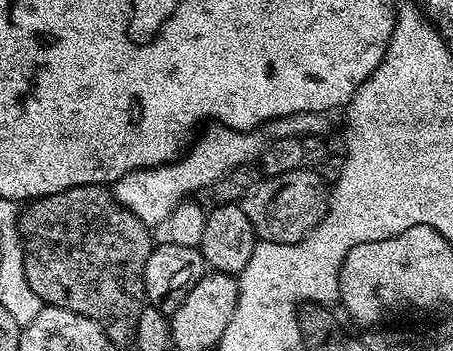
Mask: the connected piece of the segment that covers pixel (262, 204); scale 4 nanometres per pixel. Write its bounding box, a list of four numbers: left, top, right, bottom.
[242,168,329,243]

